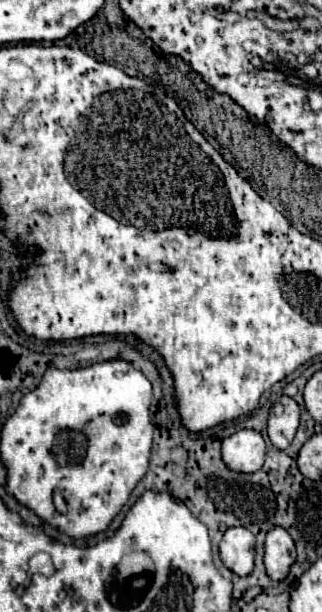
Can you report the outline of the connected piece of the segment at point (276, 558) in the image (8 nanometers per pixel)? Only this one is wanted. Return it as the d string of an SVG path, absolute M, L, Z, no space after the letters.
M276 527L266 535L266 555L264 555L264 565L266 573L272 581L282 581L286 579L292 563L296 561L296 547L292 537L288 535L286 529Z

